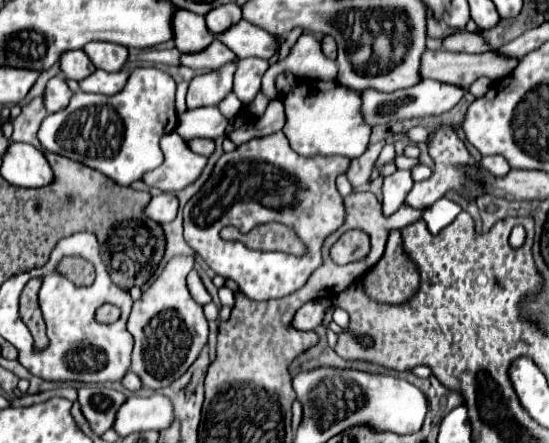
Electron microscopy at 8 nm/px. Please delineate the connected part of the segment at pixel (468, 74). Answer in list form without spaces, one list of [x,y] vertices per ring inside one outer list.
[[[445,49],[425,51],[421,55],[421,79],[435,79],[451,85],[463,85],[468,90],[469,85],[477,77],[491,77],[497,81],[511,73],[519,65],[519,59],[501,55],[497,51],[489,53],[447,53]]]

